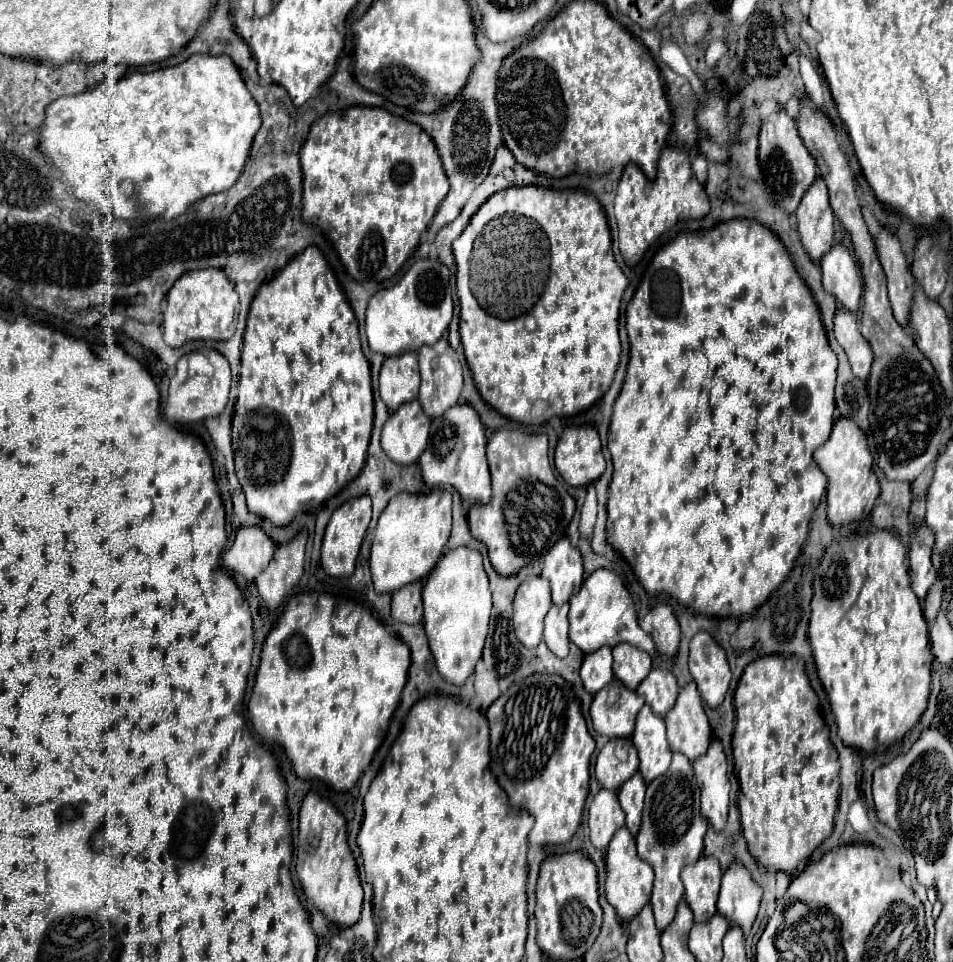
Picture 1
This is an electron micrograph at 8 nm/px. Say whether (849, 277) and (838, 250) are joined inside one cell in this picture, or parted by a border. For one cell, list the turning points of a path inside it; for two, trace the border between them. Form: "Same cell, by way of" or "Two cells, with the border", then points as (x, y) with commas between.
Same cell, by way of (844, 264)

